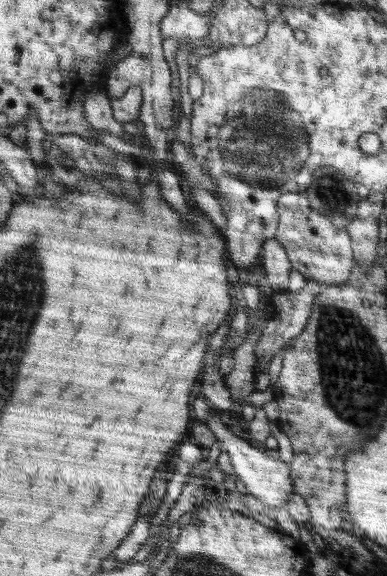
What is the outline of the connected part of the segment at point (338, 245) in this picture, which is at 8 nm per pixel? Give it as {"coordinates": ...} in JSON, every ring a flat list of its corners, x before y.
{"coordinates":[[287,193,278,201,278,229,274,238,287,252,292,270,305,275,307,281,316,280,323,289,346,283,354,270,353,241,344,227,335,227,333,221,317,213,305,193]]}

